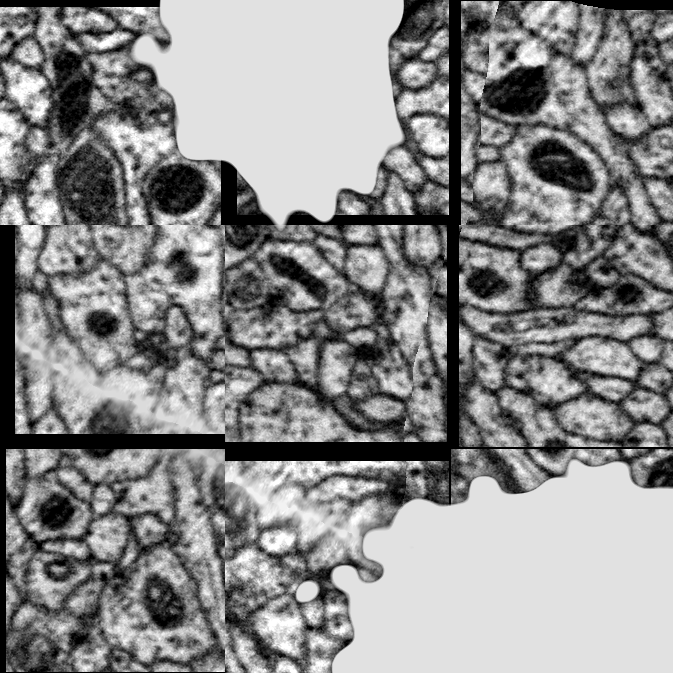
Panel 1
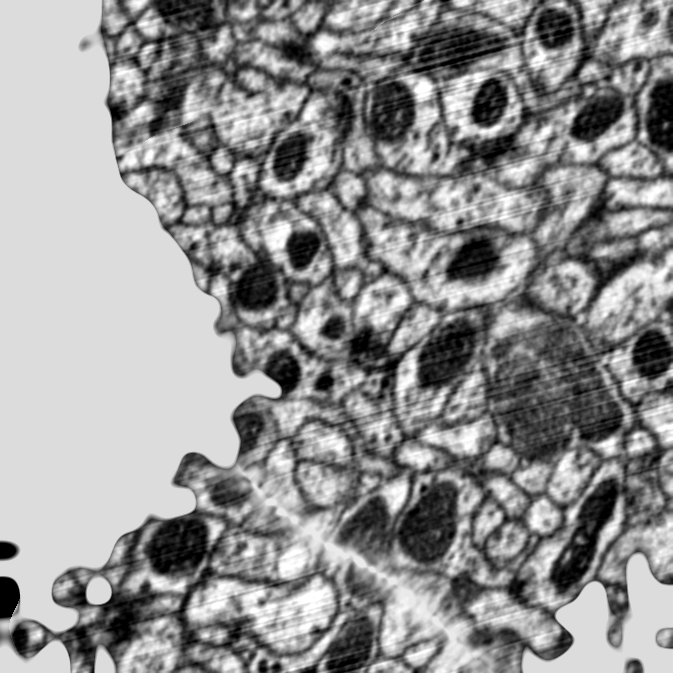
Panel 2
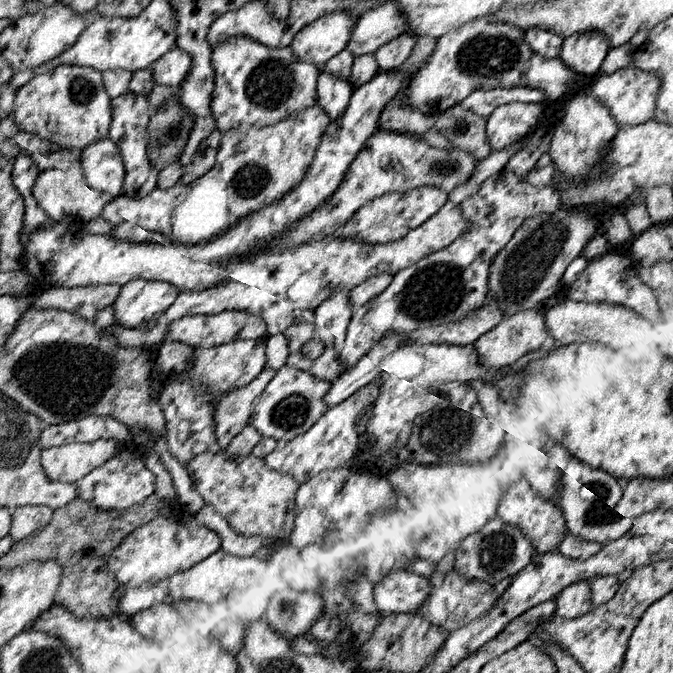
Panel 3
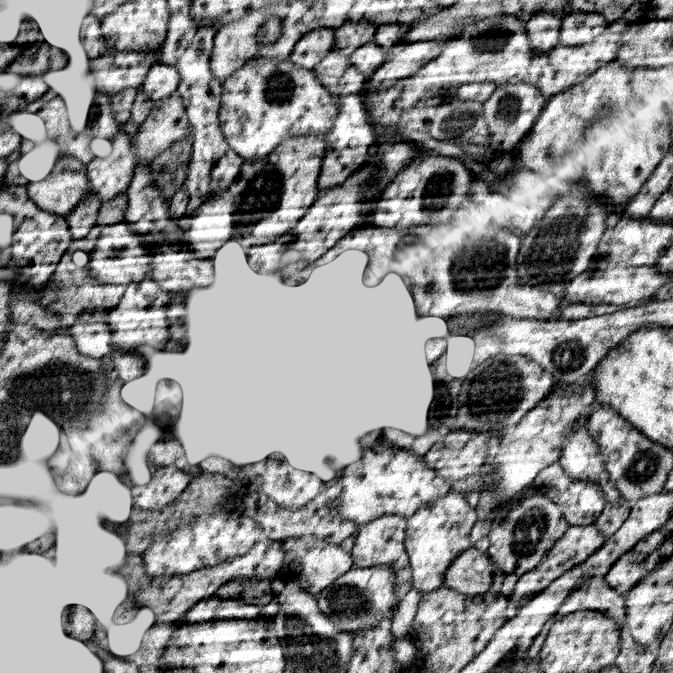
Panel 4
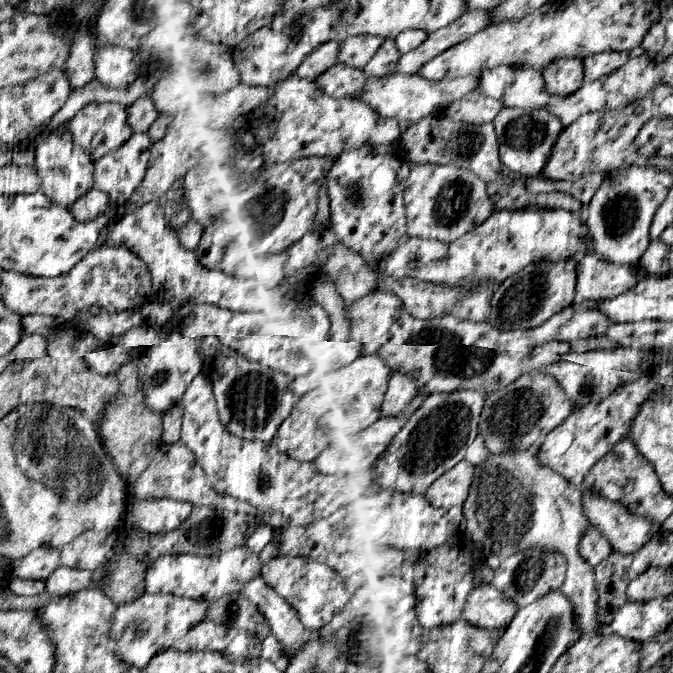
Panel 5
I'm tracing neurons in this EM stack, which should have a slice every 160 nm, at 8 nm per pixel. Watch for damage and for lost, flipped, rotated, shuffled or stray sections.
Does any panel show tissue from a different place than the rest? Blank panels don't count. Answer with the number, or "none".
1

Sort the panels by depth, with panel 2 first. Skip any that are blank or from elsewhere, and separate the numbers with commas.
2, 5, 4, 3

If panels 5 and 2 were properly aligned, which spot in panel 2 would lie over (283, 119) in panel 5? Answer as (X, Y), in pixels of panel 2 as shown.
(281, 47)

